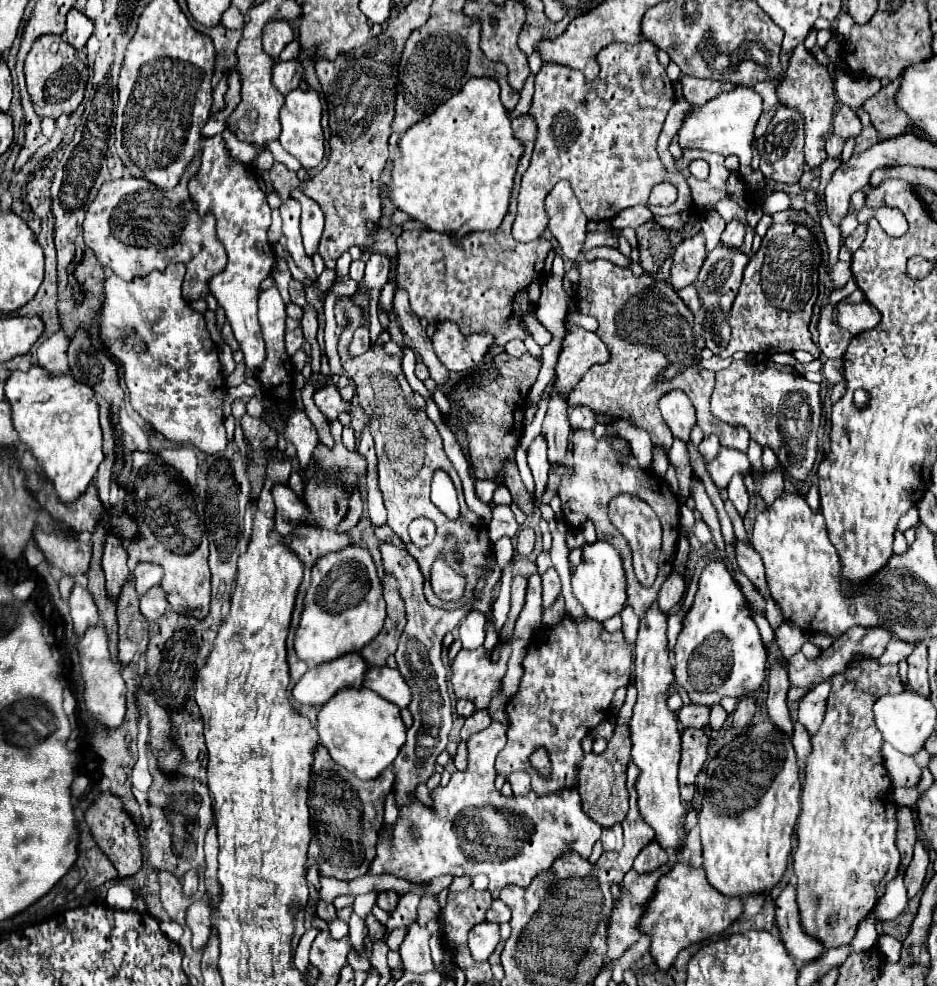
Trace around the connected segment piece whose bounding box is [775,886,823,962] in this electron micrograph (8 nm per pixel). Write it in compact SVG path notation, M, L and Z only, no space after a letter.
M785 886L781 896L777 898L777 926L781 928L781 938L785 948L793 958L799 958L801 962L813 962L821 958L823 946L819 940L813 940L809 934L805 934L795 902L795 888Z

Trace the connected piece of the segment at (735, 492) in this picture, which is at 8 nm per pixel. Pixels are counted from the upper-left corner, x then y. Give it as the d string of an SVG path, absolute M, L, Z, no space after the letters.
M735 474L735 476L733 476L727 492L729 492L729 500L731 500L733 506L737 508L739 516L745 518L745 514L747 514L747 504L749 504L749 494L747 494L747 490L745 490L745 486L743 486L743 476L741 476L741 474Z

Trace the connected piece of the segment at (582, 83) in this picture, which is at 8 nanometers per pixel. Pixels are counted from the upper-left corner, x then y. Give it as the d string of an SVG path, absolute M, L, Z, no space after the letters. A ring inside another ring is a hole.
M641 40L639 44L611 44L609 48L601 50L599 66L601 72L595 80L587 82L581 70L561 64L543 64L539 74L535 76L535 96L531 104L533 118L537 120L537 142L531 158L529 170L523 174L521 188L519 188L519 212L513 224L513 238L517 242L531 242L537 240L549 224L549 216L545 212L545 196L551 188L567 180L573 188L573 194L579 200L579 206L587 220L593 222L607 222L615 218L621 210L643 204L654 215L671 216L681 214L683 210L691 208L691 190L687 178L679 170L667 170L657 154L657 138L663 128L665 116L675 102L673 82L667 78L665 68L657 60L657 48L649 40ZM671 182L679 190L679 198L671 206L649 206L647 198L655 184Z

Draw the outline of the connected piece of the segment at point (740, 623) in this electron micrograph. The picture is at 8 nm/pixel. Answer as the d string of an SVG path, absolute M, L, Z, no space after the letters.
M709 562L701 572L695 602L685 616L683 630L677 636L673 652L675 680L687 690L689 698L697 706L713 706L719 704L723 696L739 698L761 690L769 666L767 650L749 616L741 588L729 576L723 562Z

